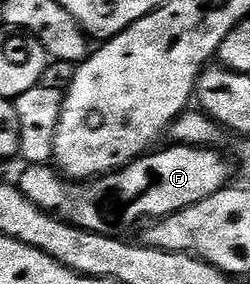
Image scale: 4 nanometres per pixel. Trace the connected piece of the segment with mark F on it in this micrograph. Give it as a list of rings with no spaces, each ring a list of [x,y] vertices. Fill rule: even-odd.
[[[178,142],[170,146],[172,148],[160,147],[150,154],[144,154],[128,164],[126,168],[121,168],[117,172],[109,172],[105,176],[98,177],[94,182],[72,182],[56,171],[51,164],[33,164],[24,167],[21,187],[25,198],[29,198],[33,206],[41,206],[41,210],[58,216],[60,220],[65,220],[68,224],[76,224],[78,228],[97,234],[123,238],[131,234],[127,232],[133,231],[138,224],[147,226],[154,221],[164,220],[167,216],[177,214],[217,194],[232,183],[231,164],[218,152],[220,150],[218,147],[192,148],[189,144]]]

